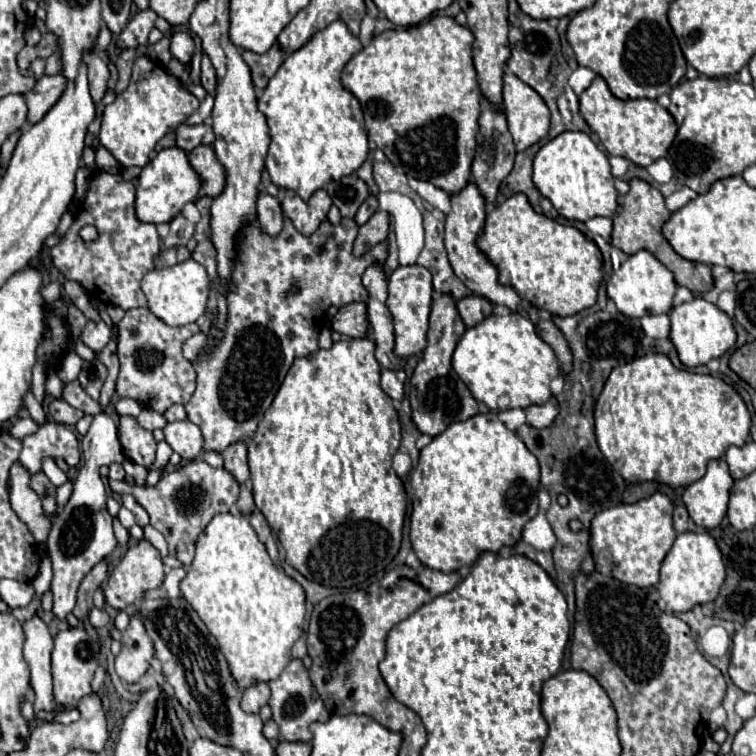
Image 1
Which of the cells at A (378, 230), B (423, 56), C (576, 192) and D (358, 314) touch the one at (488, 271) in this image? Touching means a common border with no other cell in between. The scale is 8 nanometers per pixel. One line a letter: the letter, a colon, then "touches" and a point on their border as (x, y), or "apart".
A: apart
B: touches (461, 189)
C: apart
D: apart

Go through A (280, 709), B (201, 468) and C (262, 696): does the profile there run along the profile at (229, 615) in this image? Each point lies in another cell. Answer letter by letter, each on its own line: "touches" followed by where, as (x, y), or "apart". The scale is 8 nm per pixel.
A: touches (280, 672)
B: touches (203, 530)
C: touches (253, 683)

